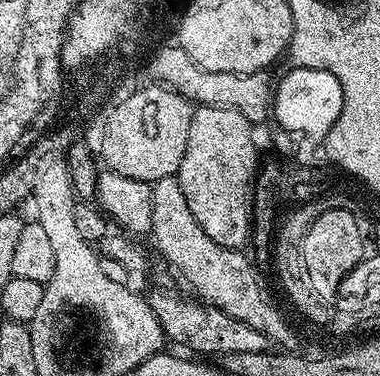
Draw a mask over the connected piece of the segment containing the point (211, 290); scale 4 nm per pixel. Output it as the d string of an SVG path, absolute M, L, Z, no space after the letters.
M177 177L161 178L152 185L152 228L149 237L154 238L154 246L162 253L162 258L170 266L175 266L182 273L182 278L195 290L201 301L228 312L236 320L256 328L275 347L286 352L299 349L298 338L286 318L270 303L268 295L262 291L262 282L258 279L259 267L252 261L249 253L242 250L224 248L196 224L184 192L180 192Z

